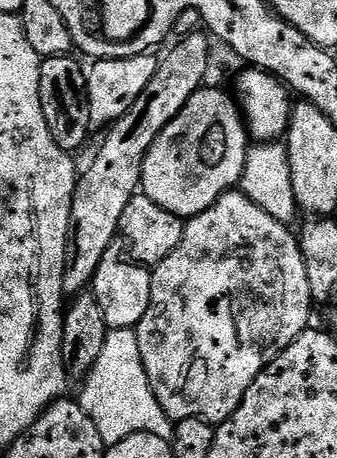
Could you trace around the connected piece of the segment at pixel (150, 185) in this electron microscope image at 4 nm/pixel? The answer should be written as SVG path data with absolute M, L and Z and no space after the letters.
M209 88L198 89L197 94L183 107L183 111L179 111L179 115L175 115L175 119L171 119L171 123L163 127L159 139L155 139L151 151L145 156L141 172L140 188L144 193L152 201L159 203L159 207L182 219L207 211L207 207L211 207L223 194L230 192L243 175L247 148L247 130L243 114L238 102L230 94L229 98L223 90Z

